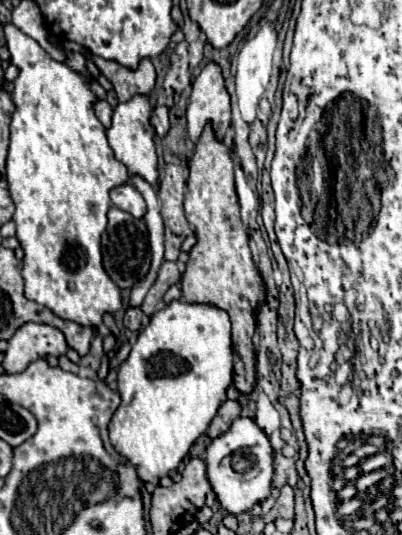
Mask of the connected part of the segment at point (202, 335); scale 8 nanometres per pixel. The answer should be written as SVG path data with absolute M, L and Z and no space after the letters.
M172 300L150 318L148 326L138 334L130 356L118 368L118 394L122 402L108 424L110 444L128 458L144 482L158 484L162 476L182 462L194 440L206 432L218 408L226 402L226 388L232 381L233 347L228 314L210 304Z

